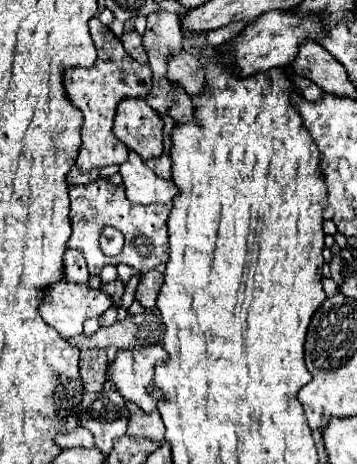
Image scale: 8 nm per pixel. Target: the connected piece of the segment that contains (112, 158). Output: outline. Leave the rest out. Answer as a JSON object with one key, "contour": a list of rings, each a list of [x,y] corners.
{"contour":[[[96,16],[88,22],[92,40],[98,48],[98,60],[92,68],[68,68],[64,72],[64,90],[68,100],[82,112],[84,124],[80,130],[82,144],[78,148],[76,166],[80,172],[90,172],[94,168],[104,168],[112,164],[122,164],[128,158],[128,148],[114,136],[112,122],[118,102],[124,96],[132,98],[144,98],[150,92],[150,80],[152,72],[148,66],[140,66],[136,60],[132,60],[126,50],[122,48],[122,42],[114,32],[104,26]]]}

